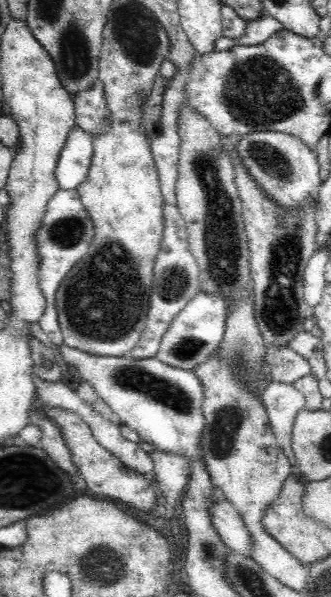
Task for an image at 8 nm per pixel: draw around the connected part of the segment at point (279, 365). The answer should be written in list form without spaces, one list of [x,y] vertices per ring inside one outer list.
[[[287,346],[282,347],[282,350],[278,350],[276,356],[273,356],[270,380],[279,380],[290,384],[310,373],[310,363]]]

